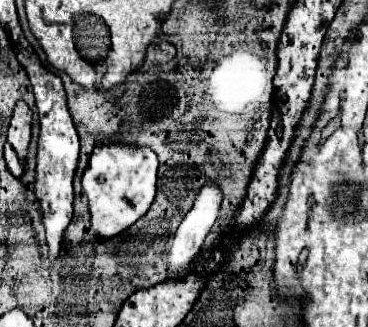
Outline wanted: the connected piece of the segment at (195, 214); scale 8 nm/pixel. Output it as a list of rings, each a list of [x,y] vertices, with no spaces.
[[[206,182],[196,200],[192,210],[184,216],[182,224],[178,226],[172,242],[172,250],[168,254],[168,268],[170,270],[184,270],[192,264],[192,260],[202,252],[204,238],[212,230],[212,224],[218,218],[218,210],[222,204],[222,190],[216,182]]]

